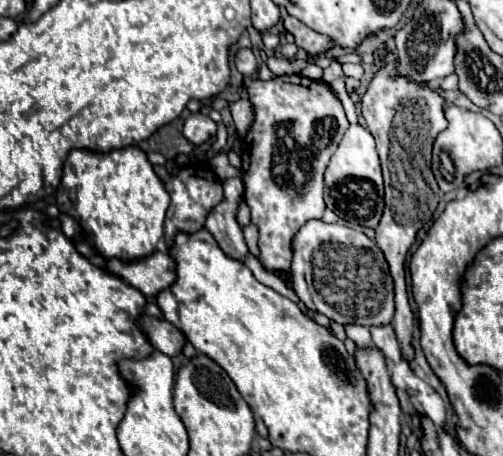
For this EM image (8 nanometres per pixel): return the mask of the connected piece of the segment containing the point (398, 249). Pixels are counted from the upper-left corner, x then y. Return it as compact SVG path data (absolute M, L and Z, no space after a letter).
M386 53L382 61L382 69L376 73L374 81L368 87L368 93L362 97L362 115L368 123L368 131L376 139L376 149L382 163L382 175L384 175L384 189L386 189L386 207L382 213L382 219L376 227L376 243L380 245L394 279L394 291L396 291L396 315L392 321L394 333L400 341L402 359L412 361L414 349L412 349L412 331L414 331L414 313L408 303L408 291L406 291L406 271L404 261L408 255L408 249L416 241L416 233L428 223L438 207L440 201L440 189L436 179L430 171L430 153L436 135L448 125L444 117L444 101L438 93L430 91L428 87L420 87L408 77L394 73L396 63L394 53Z

